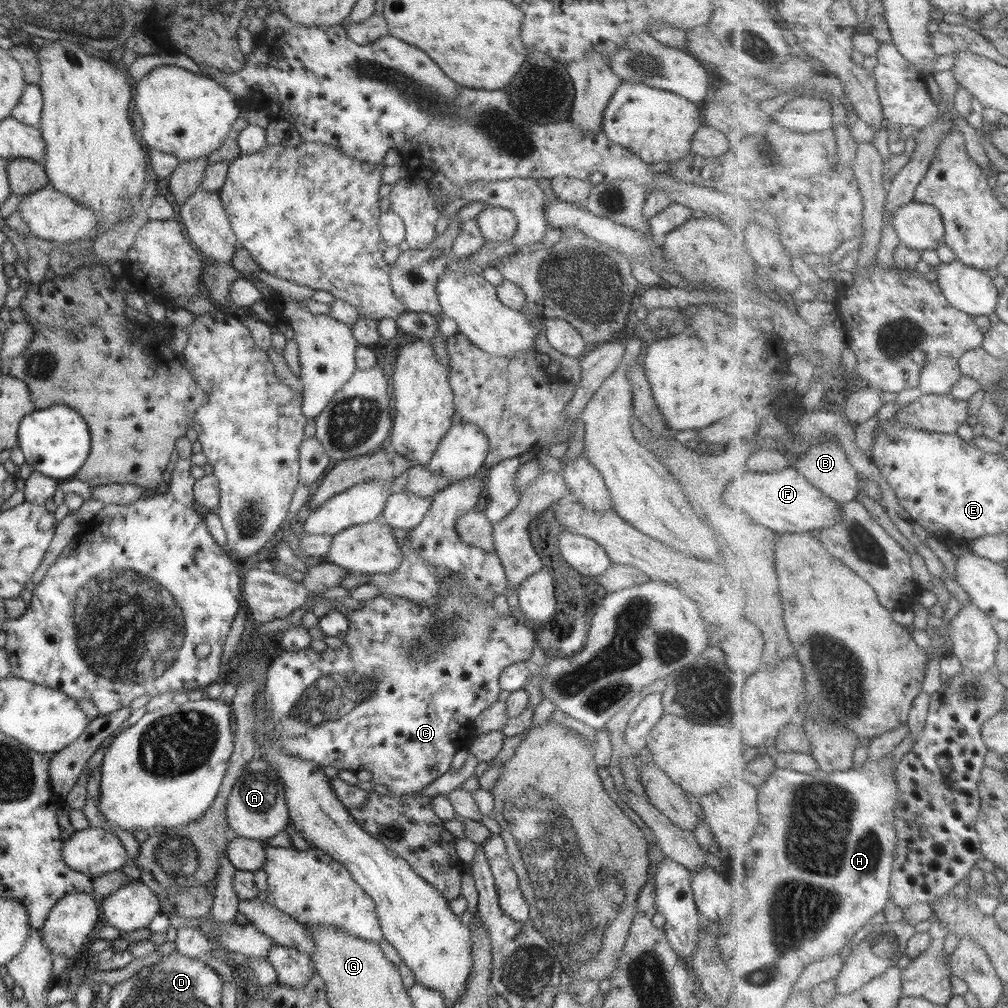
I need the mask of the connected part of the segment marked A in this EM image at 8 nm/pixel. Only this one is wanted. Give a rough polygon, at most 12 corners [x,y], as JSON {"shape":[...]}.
{"shape":[[248,762],[226,803],[228,826],[267,841],[289,822],[284,784]]}

